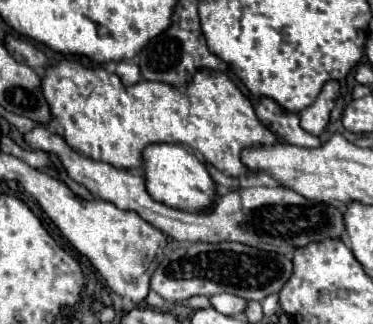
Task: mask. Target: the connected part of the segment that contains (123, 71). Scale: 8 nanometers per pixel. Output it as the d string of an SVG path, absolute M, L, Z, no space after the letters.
M129 60L119 62L119 64L117 64L115 74L123 80L123 84L125 84L125 86L133 86L133 84L137 84L137 82L141 80L139 66L137 66L137 64L133 64L133 62L129 62Z

